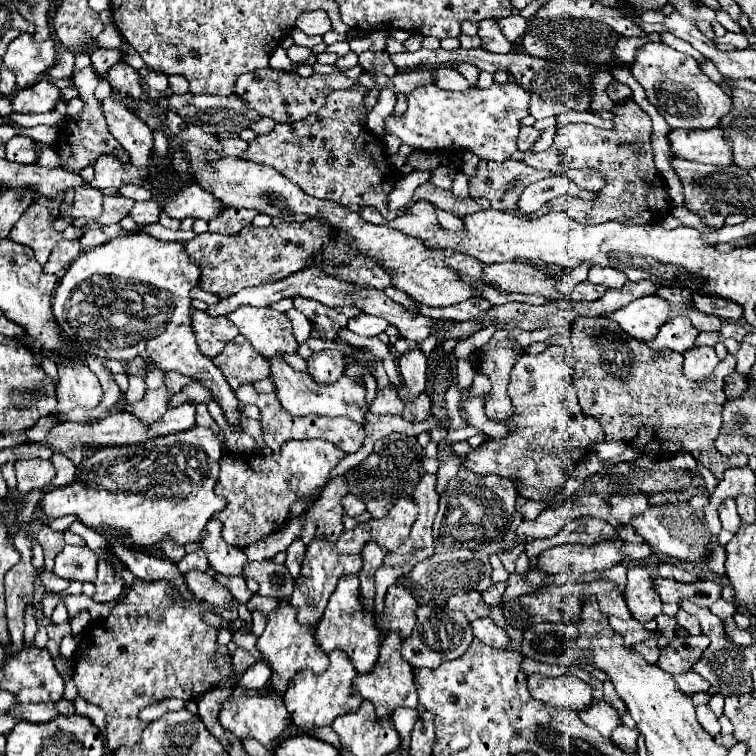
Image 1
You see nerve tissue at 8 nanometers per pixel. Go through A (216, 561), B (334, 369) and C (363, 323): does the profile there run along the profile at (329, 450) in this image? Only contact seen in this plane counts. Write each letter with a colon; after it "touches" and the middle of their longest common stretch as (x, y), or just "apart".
A: touches (222, 535)
B: apart
C: apart

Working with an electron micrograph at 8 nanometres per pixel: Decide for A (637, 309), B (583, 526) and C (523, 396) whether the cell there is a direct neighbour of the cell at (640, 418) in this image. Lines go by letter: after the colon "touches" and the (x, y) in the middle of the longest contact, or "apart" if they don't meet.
A: touches (624, 330)
B: apart
C: touches (591, 417)

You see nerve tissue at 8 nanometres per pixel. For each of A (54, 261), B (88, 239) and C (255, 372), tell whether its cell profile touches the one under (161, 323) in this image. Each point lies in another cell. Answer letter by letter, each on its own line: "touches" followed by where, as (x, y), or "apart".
A: touches (74, 259)
B: touches (95, 246)
C: touches (222, 374)

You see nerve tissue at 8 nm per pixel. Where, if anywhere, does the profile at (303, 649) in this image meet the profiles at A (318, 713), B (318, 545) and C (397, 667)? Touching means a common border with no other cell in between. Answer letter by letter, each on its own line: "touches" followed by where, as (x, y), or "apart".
A: touches (309, 671)
B: touches (296, 616)
C: apart

